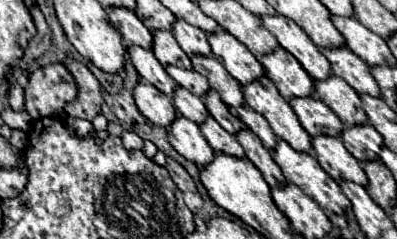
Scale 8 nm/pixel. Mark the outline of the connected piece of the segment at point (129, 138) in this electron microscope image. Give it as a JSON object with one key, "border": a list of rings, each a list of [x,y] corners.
{"border":[[[124,131],[122,143],[124,143],[126,149],[142,149],[144,147],[144,141],[136,133],[132,133],[132,131]]]}

